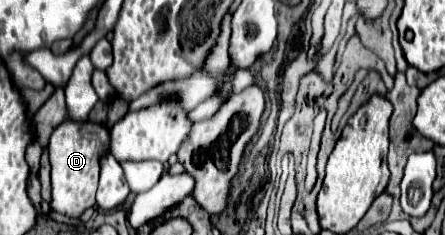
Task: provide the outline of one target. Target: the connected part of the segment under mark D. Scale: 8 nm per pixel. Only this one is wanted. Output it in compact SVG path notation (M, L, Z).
M63 122L55 128L49 142L49 158L51 158L51 208L65 216L79 216L83 210L95 206L95 190L99 180L99 162L109 152L111 136L103 124L95 122Z

